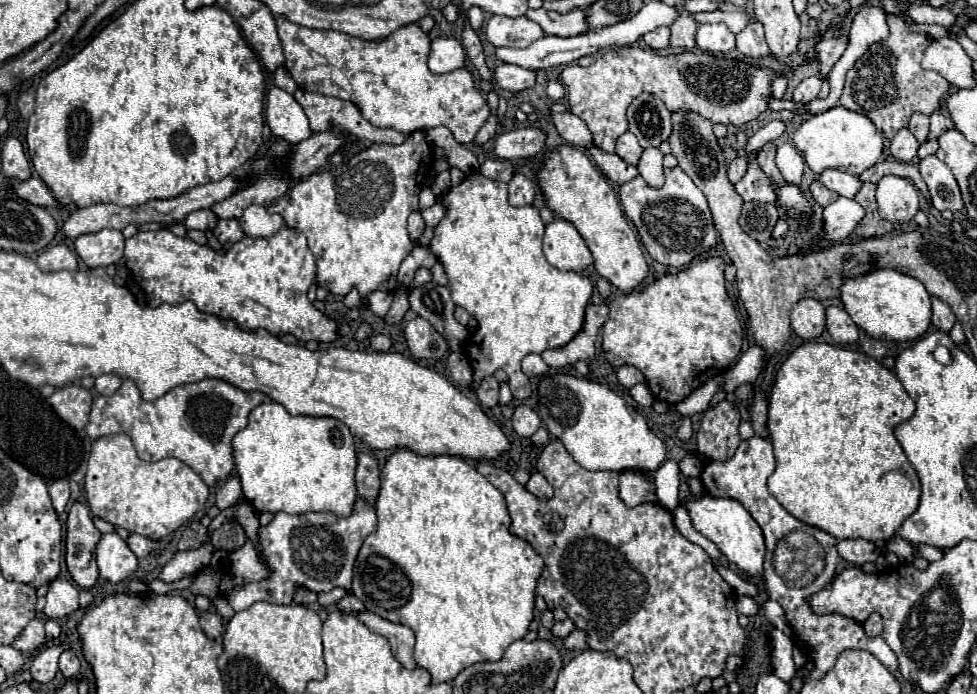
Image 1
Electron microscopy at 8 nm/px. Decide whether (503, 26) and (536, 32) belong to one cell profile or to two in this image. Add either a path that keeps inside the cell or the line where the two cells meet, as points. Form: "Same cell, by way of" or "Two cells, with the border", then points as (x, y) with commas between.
Same cell, by way of (528, 34)

